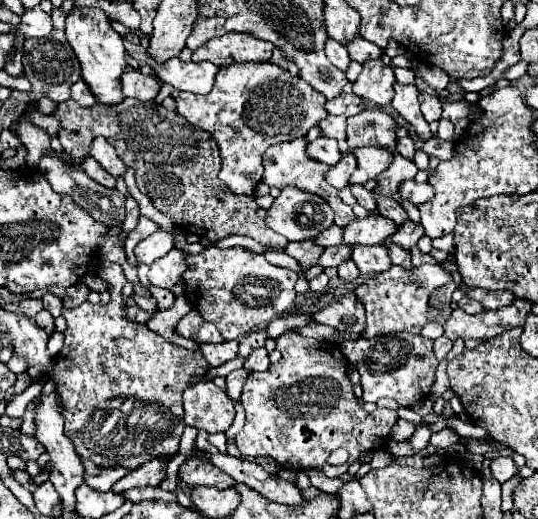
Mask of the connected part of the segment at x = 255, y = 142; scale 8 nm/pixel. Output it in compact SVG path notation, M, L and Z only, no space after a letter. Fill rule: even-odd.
M272 62L262 64L230 64L218 70L212 92L198 96L190 92L180 92L176 96L176 112L184 116L194 126L208 130L214 140L218 142L218 148L222 152L222 170L218 178L234 192L234 194L246 194L254 196L256 186L262 180L262 154L278 142L290 142L294 138L306 136L312 126L316 126L322 118L328 116L324 108L326 98L312 90L308 82L304 82L298 76L292 76L288 70L274 66Z

